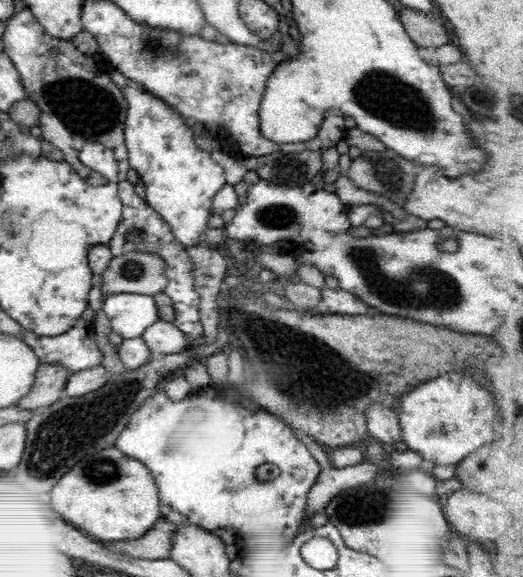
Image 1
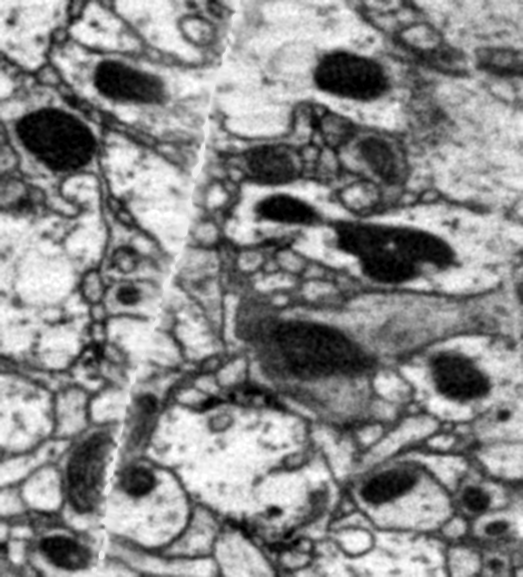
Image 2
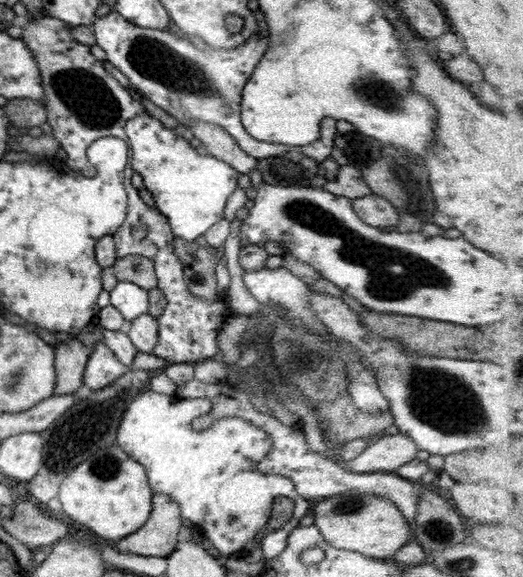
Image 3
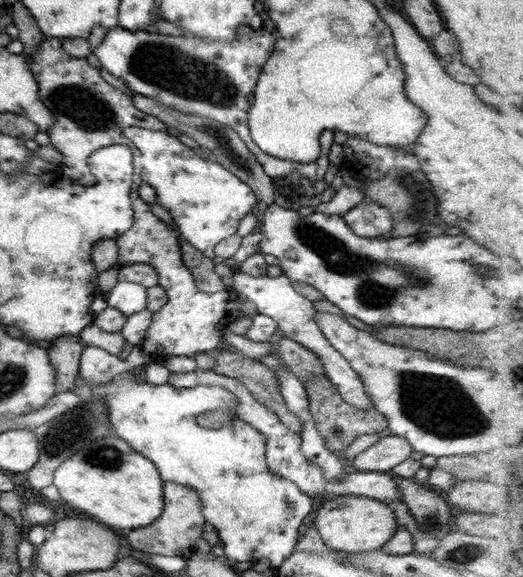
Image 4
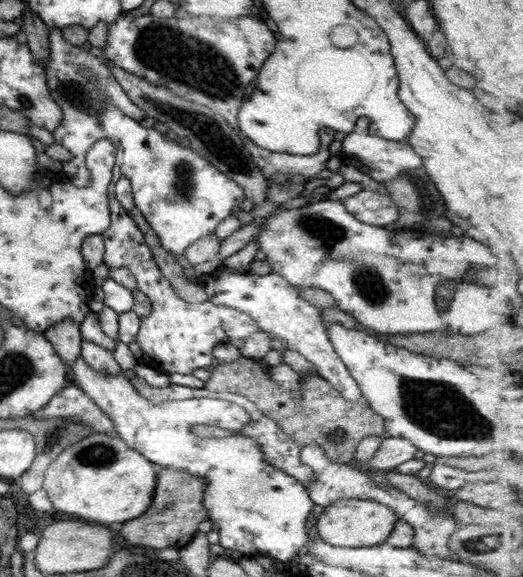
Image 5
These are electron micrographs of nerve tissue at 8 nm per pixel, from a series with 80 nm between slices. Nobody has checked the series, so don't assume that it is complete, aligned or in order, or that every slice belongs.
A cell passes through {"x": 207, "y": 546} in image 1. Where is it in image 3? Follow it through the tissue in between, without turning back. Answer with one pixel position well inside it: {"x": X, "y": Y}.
{"x": 187, "y": 565}

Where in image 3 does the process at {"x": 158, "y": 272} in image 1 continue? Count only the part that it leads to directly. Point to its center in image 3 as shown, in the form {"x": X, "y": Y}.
{"x": 139, "y": 270}

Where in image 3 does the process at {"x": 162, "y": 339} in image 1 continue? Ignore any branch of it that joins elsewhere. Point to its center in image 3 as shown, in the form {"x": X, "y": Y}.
{"x": 143, "y": 332}

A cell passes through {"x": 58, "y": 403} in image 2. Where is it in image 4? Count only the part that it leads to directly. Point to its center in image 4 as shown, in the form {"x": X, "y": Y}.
{"x": 64, "y": 353}

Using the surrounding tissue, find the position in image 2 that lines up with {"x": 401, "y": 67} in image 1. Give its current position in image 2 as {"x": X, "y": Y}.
{"x": 358, "y": 40}

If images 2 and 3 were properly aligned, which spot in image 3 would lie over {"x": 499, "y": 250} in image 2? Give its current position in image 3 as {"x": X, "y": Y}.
{"x": 506, "y": 291}

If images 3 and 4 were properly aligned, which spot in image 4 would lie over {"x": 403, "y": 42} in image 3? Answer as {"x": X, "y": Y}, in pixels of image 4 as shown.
{"x": 404, "y": 45}

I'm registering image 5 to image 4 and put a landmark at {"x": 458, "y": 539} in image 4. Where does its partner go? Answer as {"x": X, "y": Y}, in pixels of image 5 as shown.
{"x": 463, "y": 532}

